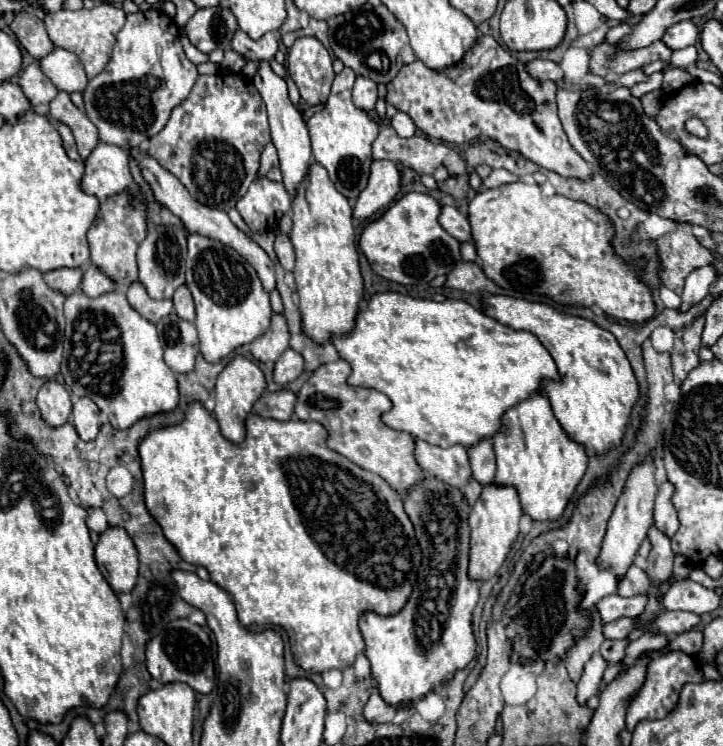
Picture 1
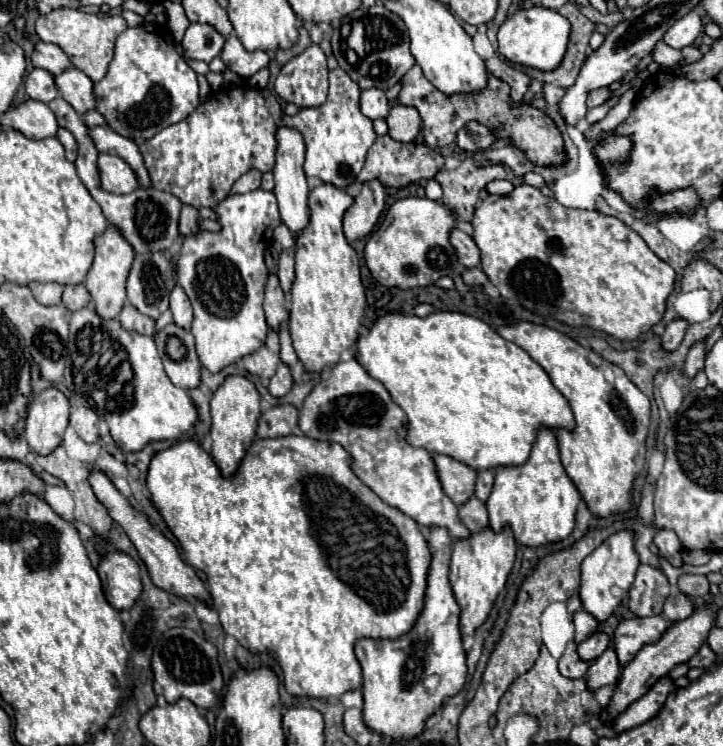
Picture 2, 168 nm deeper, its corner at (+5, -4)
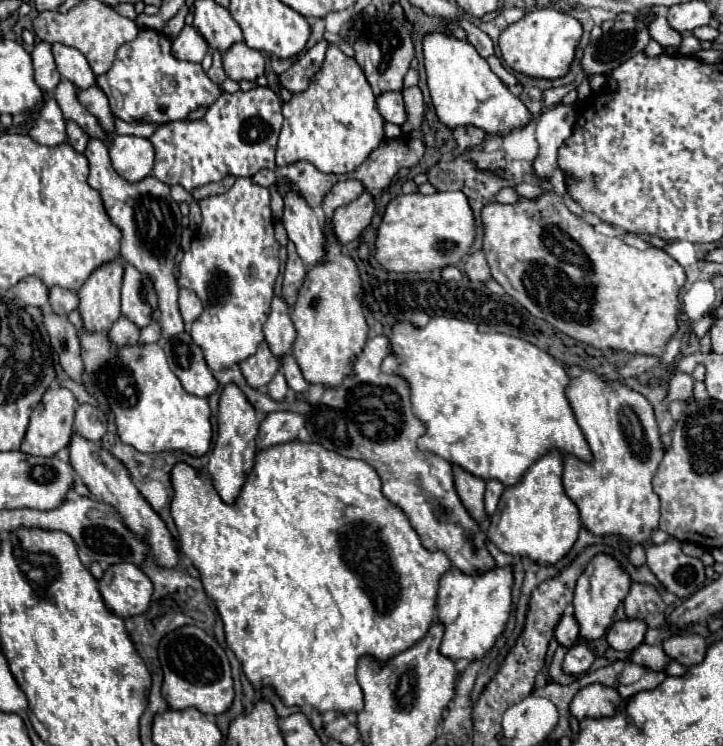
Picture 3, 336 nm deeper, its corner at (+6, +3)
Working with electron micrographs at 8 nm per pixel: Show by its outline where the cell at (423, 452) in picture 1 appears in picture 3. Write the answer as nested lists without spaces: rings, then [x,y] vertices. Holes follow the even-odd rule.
[[[453,467],[453,473],[455,473],[457,493],[459,493],[465,509],[469,511],[469,515],[471,515],[477,523],[483,523],[483,521],[487,519],[485,505],[483,505],[485,481],[481,481],[479,477],[473,477],[471,473],[465,473],[461,467]]]

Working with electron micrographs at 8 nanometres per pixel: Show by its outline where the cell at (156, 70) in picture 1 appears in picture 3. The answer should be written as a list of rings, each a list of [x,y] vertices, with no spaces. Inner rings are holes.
[[[141,29],[137,39],[125,43],[117,51],[113,67],[97,77],[99,89],[107,95],[115,117],[147,123],[183,121],[191,111],[209,107],[223,93],[221,85],[213,83],[199,63],[179,61],[171,55],[171,41],[153,29]]]

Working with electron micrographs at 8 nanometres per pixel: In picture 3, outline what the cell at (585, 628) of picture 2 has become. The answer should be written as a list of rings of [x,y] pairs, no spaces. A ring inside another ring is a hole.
[[[569,613],[569,615],[563,615],[563,619],[559,621],[559,625],[557,625],[557,629],[555,629],[555,641],[559,643],[559,645],[563,645],[563,647],[573,647],[579,637],[579,625],[577,625],[577,621],[575,621],[575,617]]]

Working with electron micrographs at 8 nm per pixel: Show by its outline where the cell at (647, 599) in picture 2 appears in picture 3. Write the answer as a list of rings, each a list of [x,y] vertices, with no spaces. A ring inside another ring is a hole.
[[[633,583],[623,603],[625,603],[625,615],[629,619],[639,619],[647,627],[663,627],[667,607],[655,587]]]

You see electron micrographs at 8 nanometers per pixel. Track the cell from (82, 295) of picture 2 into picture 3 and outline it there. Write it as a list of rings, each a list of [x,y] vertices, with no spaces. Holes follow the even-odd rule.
[[[51,287],[49,289],[49,305],[51,305],[51,309],[55,313],[67,315],[73,309],[77,309],[79,299],[77,299],[77,295],[73,291],[67,291],[67,289],[61,289],[61,287]]]

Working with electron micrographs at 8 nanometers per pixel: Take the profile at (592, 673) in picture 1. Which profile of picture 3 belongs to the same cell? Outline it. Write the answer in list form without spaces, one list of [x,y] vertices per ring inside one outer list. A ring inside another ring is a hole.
[[[643,643],[643,645],[639,645],[639,647],[633,651],[631,661],[637,663],[637,665],[645,665],[645,667],[649,667],[649,669],[653,669],[653,671],[659,671],[659,669],[665,669],[665,665],[667,665],[671,659],[665,655],[665,651],[663,651],[661,645],[645,645],[645,643]]]

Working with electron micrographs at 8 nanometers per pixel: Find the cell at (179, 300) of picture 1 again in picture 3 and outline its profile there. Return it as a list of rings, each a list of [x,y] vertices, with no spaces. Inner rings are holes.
[[[181,289],[179,291],[179,309],[181,309],[181,315],[183,315],[183,321],[185,321],[185,327],[189,331],[191,323],[201,315],[201,301],[199,297],[191,291],[191,289]]]

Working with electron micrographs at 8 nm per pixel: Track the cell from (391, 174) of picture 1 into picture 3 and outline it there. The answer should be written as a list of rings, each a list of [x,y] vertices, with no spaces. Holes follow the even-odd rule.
[[[367,191],[361,197],[357,197],[353,203],[345,207],[337,207],[329,223],[335,239],[341,245],[347,245],[353,239],[357,239],[361,231],[371,223],[373,211],[375,211],[373,197]]]

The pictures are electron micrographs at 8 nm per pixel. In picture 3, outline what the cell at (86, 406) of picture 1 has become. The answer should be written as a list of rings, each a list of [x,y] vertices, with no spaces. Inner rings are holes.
[[[79,405],[75,413],[75,431],[87,441],[101,441],[101,437],[107,431],[107,423],[97,407]]]

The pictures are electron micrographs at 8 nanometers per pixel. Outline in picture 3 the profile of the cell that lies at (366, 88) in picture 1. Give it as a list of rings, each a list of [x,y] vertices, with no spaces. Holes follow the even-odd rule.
[[[383,93],[377,97],[377,109],[385,121],[403,125],[407,121],[407,111],[401,93]]]

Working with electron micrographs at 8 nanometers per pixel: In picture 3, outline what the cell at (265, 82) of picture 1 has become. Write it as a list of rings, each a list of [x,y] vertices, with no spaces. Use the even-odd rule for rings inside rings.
[[[291,191],[285,195],[283,225],[287,229],[289,241],[295,243],[297,255],[305,265],[315,267],[325,259],[325,227],[319,225],[315,211],[305,203],[305,199]]]

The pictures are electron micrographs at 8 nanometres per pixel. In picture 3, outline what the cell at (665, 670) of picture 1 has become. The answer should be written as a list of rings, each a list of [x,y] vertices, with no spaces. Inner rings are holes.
[[[587,685],[573,697],[571,713],[581,721],[585,717],[611,717],[619,705],[621,697],[613,687]]]

